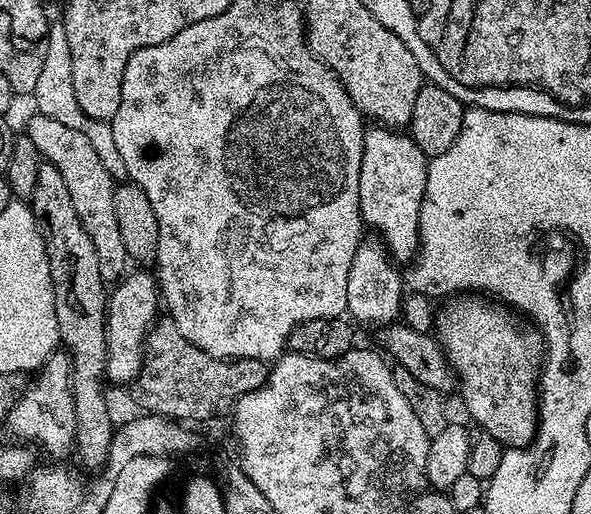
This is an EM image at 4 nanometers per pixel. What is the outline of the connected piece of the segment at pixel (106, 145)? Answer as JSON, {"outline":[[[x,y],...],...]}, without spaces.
{"outline":[[[55,21],[47,29],[47,48],[45,49],[45,62],[41,68],[41,78],[37,81],[37,89],[33,92],[33,100],[37,106],[38,114],[53,117],[53,121],[62,121],[73,129],[85,133],[97,153],[101,157],[101,165],[109,169],[111,178],[116,181],[127,179],[125,161],[117,144],[113,141],[113,129],[110,122],[99,117],[92,117],[81,113],[81,105],[77,105],[77,97],[73,97],[73,77],[71,76],[71,62],[69,61],[69,45],[65,41],[65,29],[62,22]]]}

